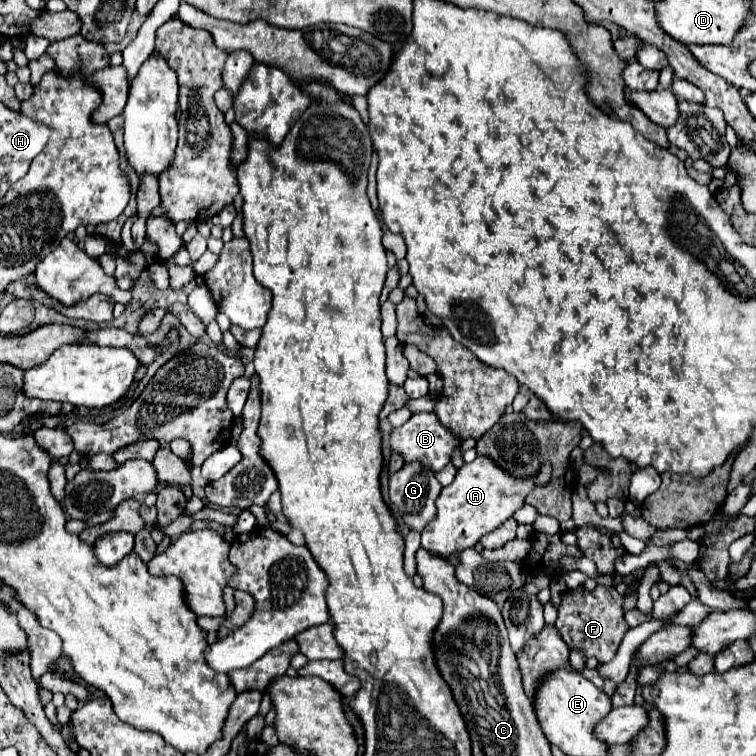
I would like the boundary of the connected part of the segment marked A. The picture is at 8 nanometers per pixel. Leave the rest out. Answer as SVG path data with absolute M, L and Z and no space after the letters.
M478 456L474 462L458 468L454 482L442 488L436 500L438 514L434 522L430 522L422 532L422 548L430 550L432 554L450 558L454 552L474 546L484 534L496 530L508 518L512 518L512 514L524 506L524 498L534 488L544 488L550 482L550 478L552 478L550 462L544 462L534 476L516 478L514 474L498 466L492 458Z

